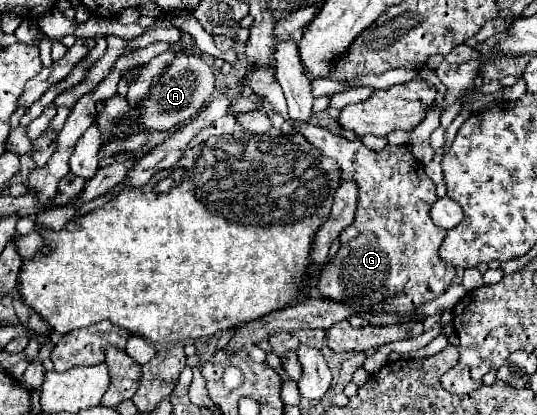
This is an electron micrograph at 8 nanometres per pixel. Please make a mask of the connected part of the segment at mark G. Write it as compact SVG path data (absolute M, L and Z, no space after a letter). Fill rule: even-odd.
M302 125L302 135L324 155L336 161L342 177L354 177L358 185L358 207L352 225L348 225L340 233L340 249L336 257L326 263L318 275L318 291L322 297L330 297L330 301L354 301L358 305L358 315L396 315L400 323L422 321L418 317L418 307L438 299L446 287L454 279L454 267L444 263L438 255L438 247L446 235L442 227L436 227L430 219L430 207L438 199L434 181L424 173L422 161L418 161L406 145L386 145L382 151L372 151L362 145L360 139L348 141L324 127L318 125ZM382 297L390 297L386 305L374 305L370 313L362 313L362 305L370 305L370 301L382 301Z

